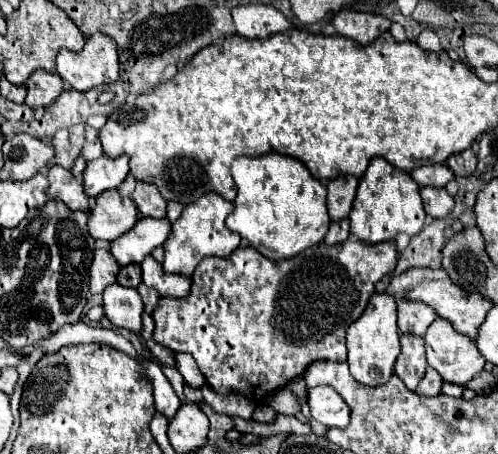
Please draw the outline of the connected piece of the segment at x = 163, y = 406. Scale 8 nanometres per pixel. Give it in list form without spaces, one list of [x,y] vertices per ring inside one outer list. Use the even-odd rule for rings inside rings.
[[[143,360],[141,364],[143,364],[145,374],[153,380],[153,386],[155,386],[155,410],[159,414],[163,414],[171,422],[173,416],[175,416],[175,412],[177,412],[177,408],[181,406],[177,394],[171,388],[171,382],[165,378],[163,370],[155,362]]]

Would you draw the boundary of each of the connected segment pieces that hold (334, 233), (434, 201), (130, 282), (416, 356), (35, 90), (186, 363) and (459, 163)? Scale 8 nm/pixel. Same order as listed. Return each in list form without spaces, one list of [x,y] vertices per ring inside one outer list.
[[[345,218],[341,222],[331,222],[329,234],[325,236],[325,244],[339,244],[347,238],[349,238],[349,220]]]
[[[421,188],[421,196],[423,196],[423,208],[429,216],[433,218],[445,218],[453,212],[455,200],[453,196],[445,190],[445,188]]]
[[[139,264],[123,266],[117,276],[117,284],[127,286],[127,288],[137,288],[141,284],[141,266]]]
[[[403,334],[401,336],[401,354],[395,364],[395,374],[405,382],[409,390],[415,390],[421,376],[425,374],[425,342],[419,336]]]
[[[35,70],[27,80],[27,98],[29,108],[47,108],[63,92],[63,80],[55,72]]]
[[[177,354],[177,370],[181,372],[181,376],[185,378],[187,384],[191,384],[193,388],[201,388],[205,384],[203,374],[199,374],[199,366],[195,366],[193,358],[189,354]]]
[[[469,148],[461,154],[455,154],[447,160],[447,166],[453,170],[455,176],[471,176],[475,172],[475,166],[477,166],[477,156],[475,152]]]

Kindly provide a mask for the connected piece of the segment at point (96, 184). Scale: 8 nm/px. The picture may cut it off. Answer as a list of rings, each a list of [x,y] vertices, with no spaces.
[[[101,156],[97,160],[87,162],[85,168],[85,194],[95,198],[97,194],[103,194],[105,190],[117,188],[129,174],[129,158],[119,156],[119,158],[107,158]]]

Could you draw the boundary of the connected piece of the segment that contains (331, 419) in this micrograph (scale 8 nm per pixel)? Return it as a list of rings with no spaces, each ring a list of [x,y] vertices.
[[[317,386],[307,390],[311,418],[327,428],[345,428],[349,424],[349,408],[345,400],[329,386]]]

